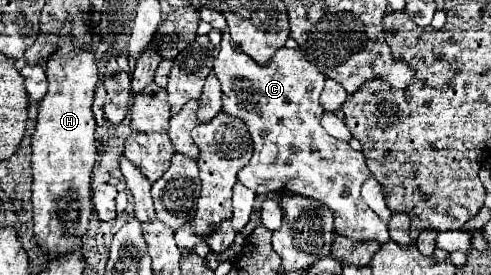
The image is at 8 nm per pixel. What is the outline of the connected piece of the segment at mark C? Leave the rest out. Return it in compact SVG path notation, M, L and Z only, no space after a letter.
M229 28L221 30L222 42L220 42L220 54L214 60L214 74L222 86L222 110L228 116L234 116L242 120L252 136L254 142L254 158L238 172L238 180L248 186L254 194L266 194L266 192L296 192L304 196L312 196L318 202L322 202L328 210L334 214L334 230L342 236L348 236L352 240L376 240L380 244L390 240L388 228L376 214L362 202L360 186L372 176L366 158L362 152L352 150L348 142L340 142L326 134L326 130L320 126L320 116L324 108L320 106L318 98L324 88L326 76L320 74L316 66L312 66L300 48L280 48L274 58L268 62L268 66L258 66L250 56L236 52L232 48Z

